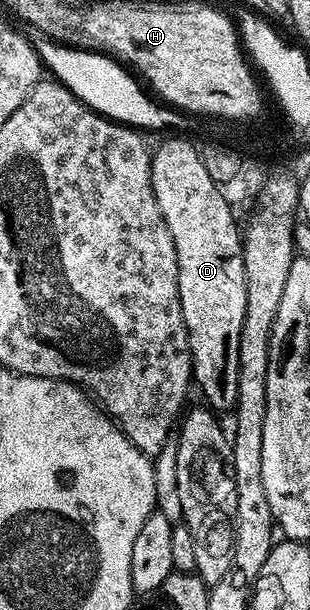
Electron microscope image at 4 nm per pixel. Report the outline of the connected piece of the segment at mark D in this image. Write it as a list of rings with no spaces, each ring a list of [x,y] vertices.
[[[165,140],[156,149],[155,147],[151,152],[151,186],[155,190],[155,202],[159,202],[159,210],[163,214],[163,222],[167,222],[167,230],[171,230],[171,242],[175,242],[175,254],[177,255],[177,273],[179,274],[179,302],[181,303],[181,309],[183,310],[183,322],[185,323],[185,329],[189,335],[189,352],[193,356],[193,380],[201,387],[201,392],[205,395],[204,403],[208,405],[214,413],[222,414],[221,412],[232,413],[237,406],[237,391],[239,390],[239,334],[243,334],[243,314],[247,314],[247,282],[245,281],[245,267],[243,266],[243,236],[239,231],[239,224],[237,228],[237,220],[233,217],[233,208],[225,201],[225,196],[219,185],[213,181],[211,174],[207,174],[207,166],[203,166],[203,158],[199,148],[196,148],[189,140]]]

